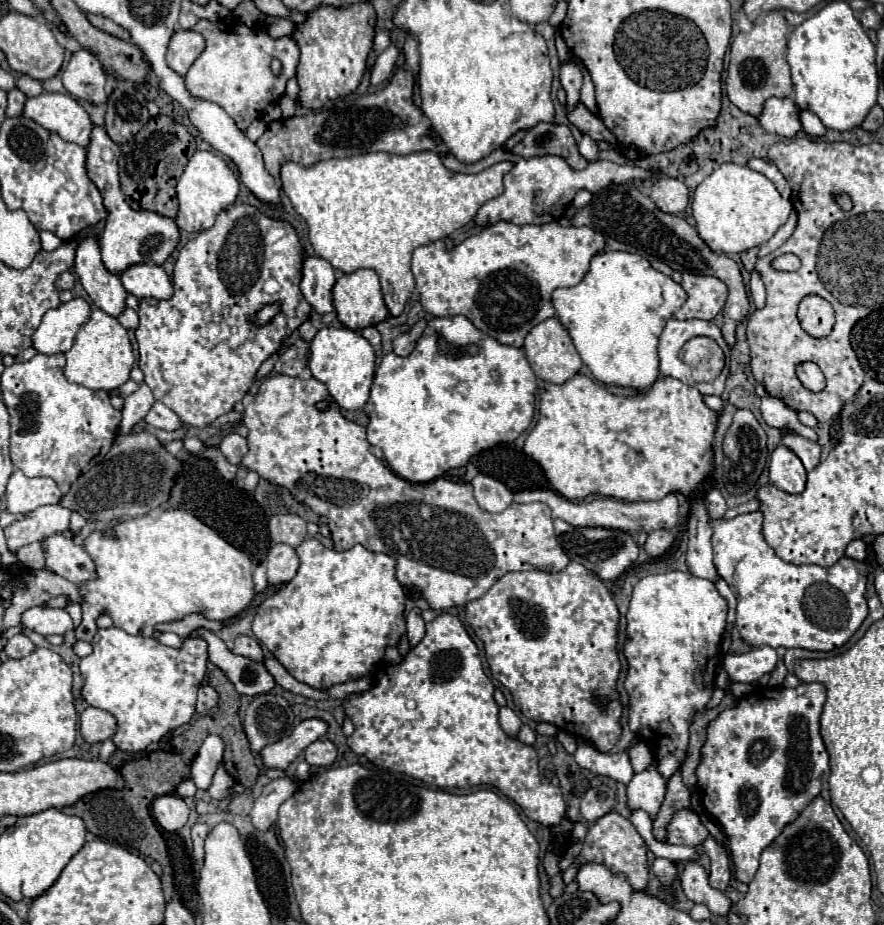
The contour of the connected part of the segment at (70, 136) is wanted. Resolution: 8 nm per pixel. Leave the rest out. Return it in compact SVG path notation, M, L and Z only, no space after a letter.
M43 92L37 98L29 98L23 116L35 120L49 132L57 132L67 142L75 142L83 148L89 146L93 122L87 110L69 94Z

